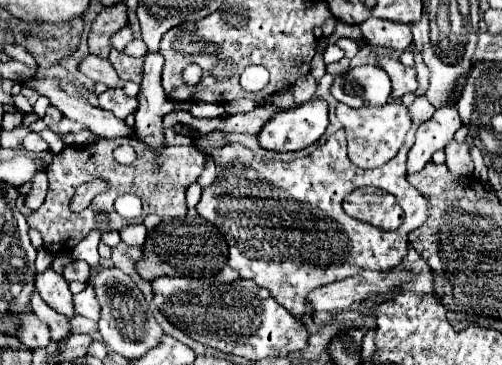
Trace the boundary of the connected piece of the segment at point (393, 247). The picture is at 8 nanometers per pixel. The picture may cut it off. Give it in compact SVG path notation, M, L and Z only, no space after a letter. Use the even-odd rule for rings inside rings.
M419 96L409 112L413 112L413 128L405 144L393 160L373 170L361 170L349 160L343 130L331 134L319 150L291 162L255 156L241 144L227 144L213 152L217 180L203 188L203 196L231 194L247 196L247 200L199 200L197 212L223 232L229 244L229 266L239 272L239 278L255 280L295 318L303 318L315 314L307 296L321 284L345 280L361 270L393 270L399 266L409 250L409 232L425 224L429 216L427 198L407 182L405 156L415 142L415 130L433 116L435 108L425 96ZM359 186L391 190L405 210L401 228L385 232L347 216L341 206L343 198Z

